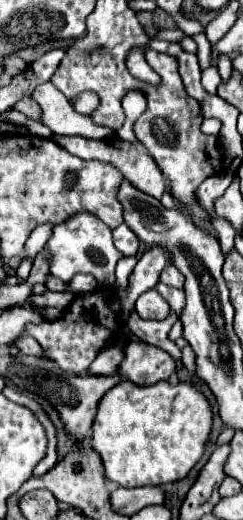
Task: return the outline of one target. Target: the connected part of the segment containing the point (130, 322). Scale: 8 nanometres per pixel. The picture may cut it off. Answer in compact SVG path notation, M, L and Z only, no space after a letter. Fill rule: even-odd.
M134 310L127 320L127 325L130 328L130 332L134 332L140 340L164 348L176 360L176 372L178 372L182 368L182 354L180 354L178 346L168 340L168 332L170 332L170 328L174 326L176 320L178 320L178 314L176 312L170 312L164 320L159 321L144 320Z

